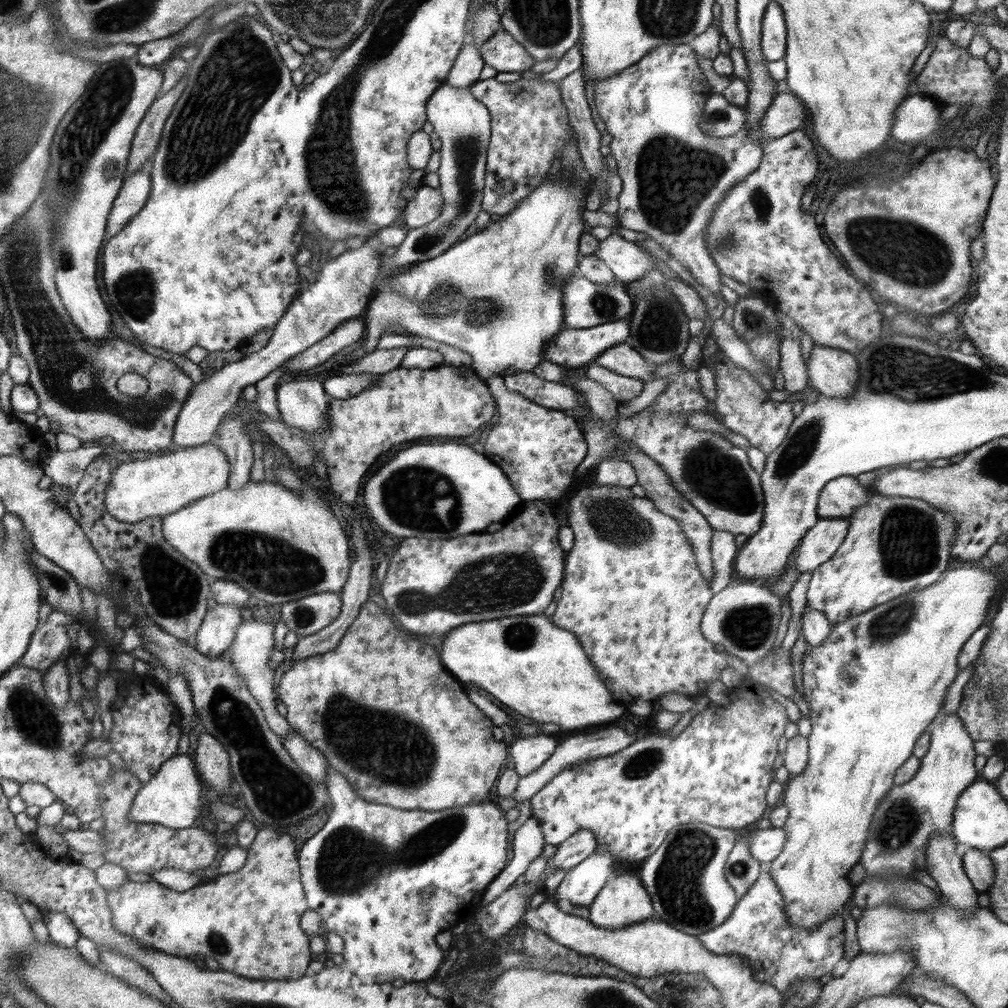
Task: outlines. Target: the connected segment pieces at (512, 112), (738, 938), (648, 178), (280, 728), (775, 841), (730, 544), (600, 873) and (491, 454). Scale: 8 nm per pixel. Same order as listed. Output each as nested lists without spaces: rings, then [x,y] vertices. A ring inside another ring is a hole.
[[[494,77],[486,80],[479,79],[470,86],[471,93],[489,110],[491,116],[491,137],[487,150],[487,167],[485,174],[485,187],[483,190],[482,208],[490,214],[506,216],[510,214],[520,202],[531,192],[538,188],[547,178],[554,158],[561,156],[563,148],[567,146],[569,138],[577,136],[568,120],[567,108],[561,99],[558,83],[541,81],[540,79],[521,79],[511,83],[500,83]],[[498,180],[512,180],[514,190],[508,194],[498,196],[494,194],[494,186]]]
[[[760,872],[758,880],[739,899],[730,916],[720,926],[700,934],[698,940],[716,955],[734,955],[749,961],[753,975],[782,994],[795,980],[827,978],[843,957],[845,924],[841,913],[833,914],[819,926],[798,928],[788,922],[783,896],[770,872]]]
[[[663,44],[652,48],[636,64],[595,82],[594,98],[596,110],[612,136],[610,148],[618,163],[618,176],[623,187],[618,199],[619,226],[634,232],[644,232],[662,249],[680,263],[700,285],[721,295],[720,272],[705,242],[705,228],[712,218],[713,208],[726,193],[759,166],[763,155],[759,142],[764,138],[781,137],[799,130],[808,114],[804,101],[794,94],[775,93],[759,126],[759,134],[751,134],[742,127],[733,136],[717,138],[699,127],[704,104],[713,93],[706,77],[698,65],[695,51],[689,44]]]
[[[251,619],[240,624],[236,629],[236,636],[234,636],[232,644],[225,651],[229,654],[232,666],[261,706],[268,727],[283,741],[290,734],[292,728],[289,726],[286,718],[281,716],[276,710],[278,698],[274,694],[274,672],[277,669],[273,669],[269,663],[269,656],[273,648],[274,627],[260,619]]]
[[[781,828],[757,829],[751,836],[751,855],[760,863],[772,862],[776,860],[786,841],[786,833]]]
[[[715,529],[712,532],[711,559],[714,570],[709,587],[714,594],[718,594],[734,581],[732,568],[734,568],[734,558],[738,554],[738,545],[735,534]]]
[[[611,854],[590,855],[566,872],[553,899],[569,900],[573,906],[589,907],[614,872]]]
[[[500,375],[492,376],[487,386],[498,409],[498,425],[488,434],[484,450],[488,458],[501,466],[521,500],[560,500],[569,495],[578,482],[576,467],[587,455],[587,442],[580,424],[563,411],[544,408],[508,391]]]

